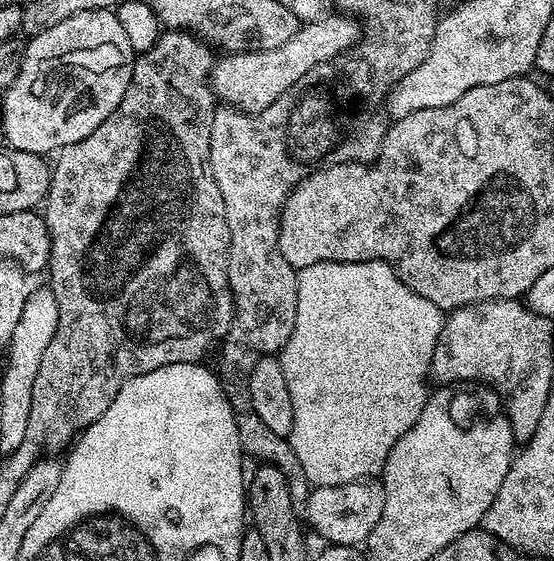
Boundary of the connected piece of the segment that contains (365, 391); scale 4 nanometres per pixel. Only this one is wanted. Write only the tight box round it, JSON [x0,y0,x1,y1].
[280,261,444,487]

